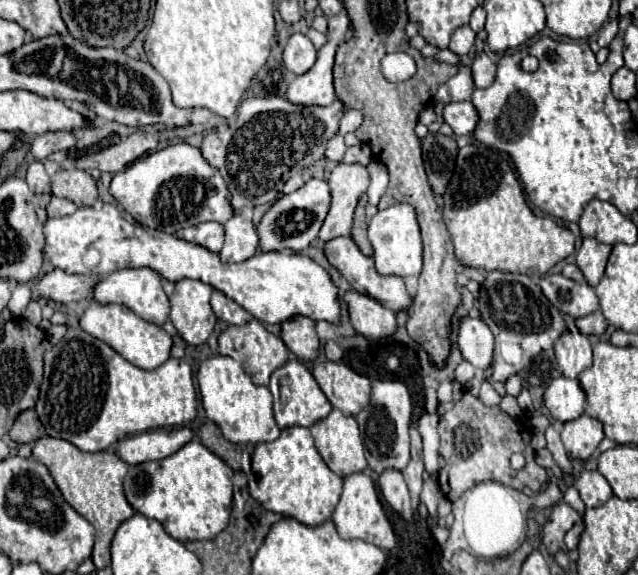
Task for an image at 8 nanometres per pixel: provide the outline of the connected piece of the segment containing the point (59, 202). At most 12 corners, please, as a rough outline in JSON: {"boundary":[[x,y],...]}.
{"boundary":[[53,196],[47,204],[47,216],[67,216],[77,206],[67,198]]}

